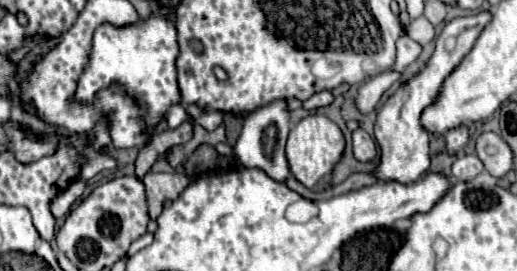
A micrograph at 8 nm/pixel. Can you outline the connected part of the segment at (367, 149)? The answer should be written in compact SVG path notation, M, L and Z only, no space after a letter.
M356 129L352 133L354 139L354 157L362 163L370 163L378 157L378 147L374 143L374 139L364 131L364 129Z

